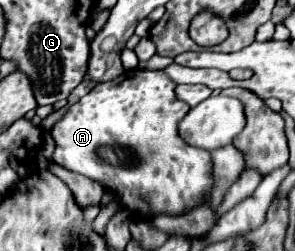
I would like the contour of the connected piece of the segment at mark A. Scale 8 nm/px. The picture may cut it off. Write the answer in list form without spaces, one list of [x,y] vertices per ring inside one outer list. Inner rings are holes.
[[[128,70],[116,80],[98,84],[76,104],[68,106],[66,114],[48,130],[54,140],[52,162],[62,168],[82,174],[94,182],[100,182],[108,192],[116,194],[118,202],[140,218],[154,214],[182,214],[184,210],[206,204],[206,196],[212,188],[210,152],[192,148],[178,136],[178,122],[186,116],[190,106],[180,102],[174,94],[176,84],[162,72]]]

